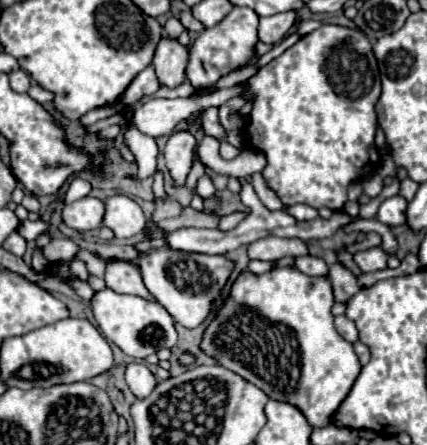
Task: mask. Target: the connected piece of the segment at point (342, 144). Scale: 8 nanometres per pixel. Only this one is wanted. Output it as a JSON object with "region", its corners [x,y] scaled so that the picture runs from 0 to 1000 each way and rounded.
{"region":[[[754,54],[745,67],[703,85],[656,130],[609,153],[609,162],[581,180],[581,216],[595,216],[581,324],[623,346],[628,373],[614,391],[665,463],[721,458],[731,467],[763,463],[792,476],[815,454],[815,418],[885,382],[890,346],[876,324],[885,288],[876,238],[890,220],[890,166],[871,94],[848,72]]]}

